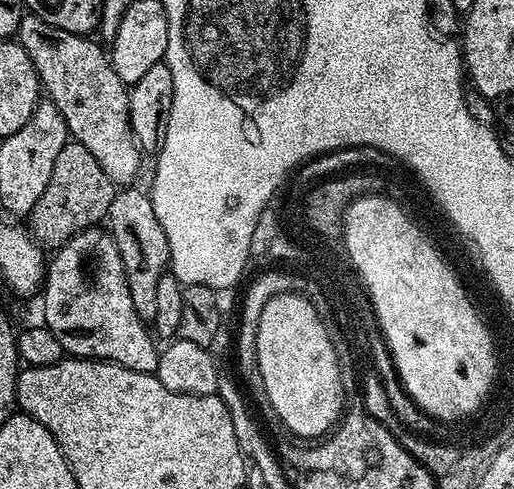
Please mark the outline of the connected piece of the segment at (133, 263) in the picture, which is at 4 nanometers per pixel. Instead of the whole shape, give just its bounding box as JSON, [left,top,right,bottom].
[106,185,170,321]

